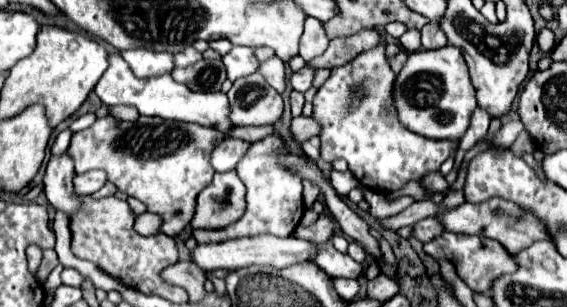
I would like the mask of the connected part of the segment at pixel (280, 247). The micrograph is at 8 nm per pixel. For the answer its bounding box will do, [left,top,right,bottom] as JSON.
[191,236,313,270]

